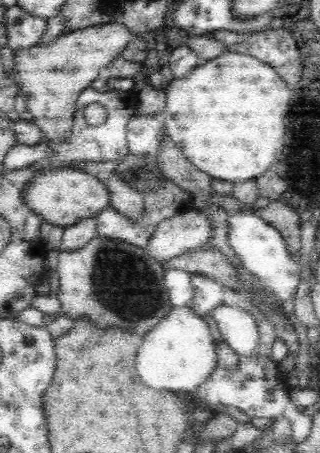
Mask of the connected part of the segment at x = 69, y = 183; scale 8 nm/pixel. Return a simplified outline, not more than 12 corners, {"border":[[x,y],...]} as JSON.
{"border":[[74,169],[37,173],[26,207],[66,227],[98,217],[111,195]]}

